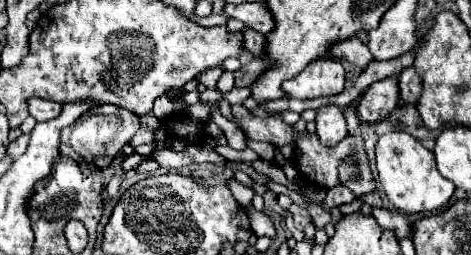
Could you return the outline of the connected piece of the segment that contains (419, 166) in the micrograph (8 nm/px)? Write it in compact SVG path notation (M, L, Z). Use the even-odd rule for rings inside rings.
M392 131L376 143L376 169L378 183L390 203L402 213L430 213L448 203L454 193L454 185L442 177L436 169L432 151L428 151L418 139L404 131Z

